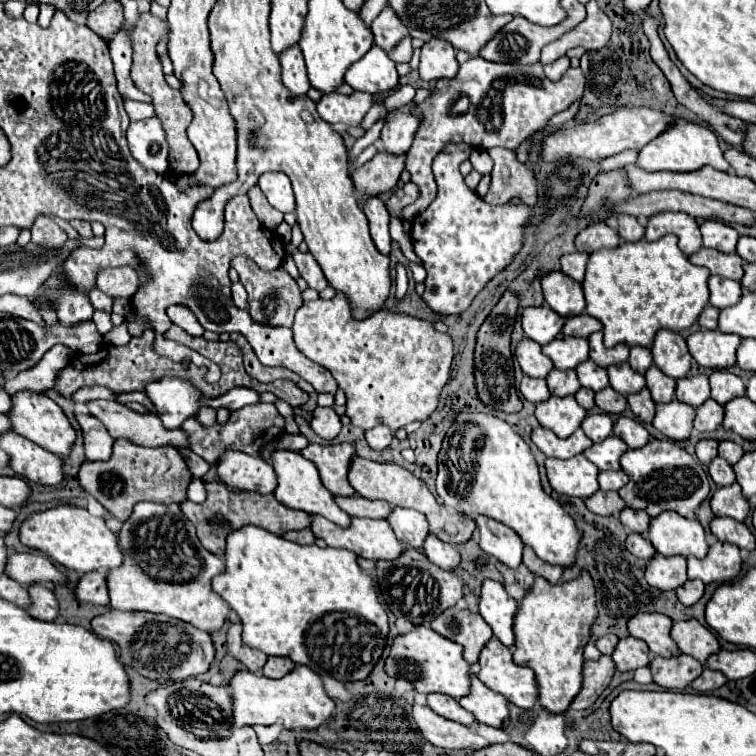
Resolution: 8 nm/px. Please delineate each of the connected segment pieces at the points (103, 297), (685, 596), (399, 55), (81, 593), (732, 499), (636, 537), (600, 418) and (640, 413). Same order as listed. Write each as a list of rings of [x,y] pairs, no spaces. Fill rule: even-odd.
[[[91,288],[89,290],[89,296],[91,296],[91,302],[95,308],[103,308],[103,310],[111,310],[113,306],[113,300],[107,298],[107,294],[103,294],[99,288]]]
[[[687,580],[683,586],[677,588],[677,598],[685,606],[693,606],[703,596],[705,584],[701,580]]]
[[[407,36],[403,42],[399,42],[399,46],[395,46],[395,50],[391,52],[391,60],[393,62],[409,62],[411,60],[411,36]]]
[[[87,572],[87,574],[83,574],[79,578],[79,582],[75,584],[75,598],[79,602],[107,606],[109,604],[109,594],[107,594],[107,586],[103,582],[105,576],[107,576],[105,572]]]
[[[739,484],[717,488],[711,498],[711,508],[715,516],[729,516],[737,522],[743,522],[745,516],[749,514],[749,504],[741,494]]]
[[[629,534],[627,536],[627,550],[633,556],[643,558],[643,560],[651,560],[657,554],[657,550],[653,548],[653,544],[645,536],[641,536],[641,534]]]
[[[589,414],[581,428],[593,442],[601,442],[613,432],[613,420],[607,414]]]
[[[643,388],[641,392],[635,392],[631,396],[627,396],[627,402],[633,410],[633,414],[641,420],[641,422],[653,422],[655,418],[655,402],[649,394],[647,388]]]

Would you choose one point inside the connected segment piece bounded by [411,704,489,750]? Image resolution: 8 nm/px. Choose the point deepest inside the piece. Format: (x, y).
(438, 730)

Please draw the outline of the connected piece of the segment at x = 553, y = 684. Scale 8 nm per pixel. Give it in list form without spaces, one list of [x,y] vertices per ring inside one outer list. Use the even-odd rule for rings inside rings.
[[[581,570],[577,578],[561,584],[551,584],[541,576],[535,576],[533,586],[525,592],[515,614],[513,632],[513,660],[531,666],[537,682],[537,702],[553,712],[565,712],[569,702],[581,688],[583,666],[583,642],[589,642],[591,626],[597,620],[597,596],[595,586],[587,570]]]

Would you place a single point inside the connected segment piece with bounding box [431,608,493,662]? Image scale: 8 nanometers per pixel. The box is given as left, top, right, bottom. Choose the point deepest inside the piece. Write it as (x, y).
(462, 626)

